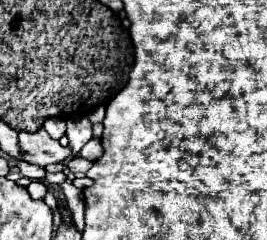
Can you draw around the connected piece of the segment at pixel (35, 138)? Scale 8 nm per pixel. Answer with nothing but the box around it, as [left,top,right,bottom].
[20,128,70,166]

